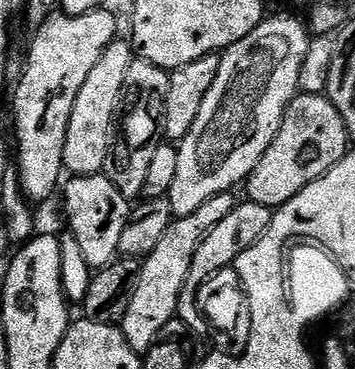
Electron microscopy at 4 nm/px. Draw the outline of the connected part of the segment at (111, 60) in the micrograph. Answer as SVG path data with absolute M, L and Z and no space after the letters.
M130 41L110 42L101 60L93 64L93 72L89 72L85 84L81 84L81 92L77 92L77 104L73 104L73 116L69 116L69 128L65 136L63 168L68 175L80 178L103 174L103 165L111 151L113 131L117 126L117 111L121 106L125 72L129 72L132 60L133 47Z

